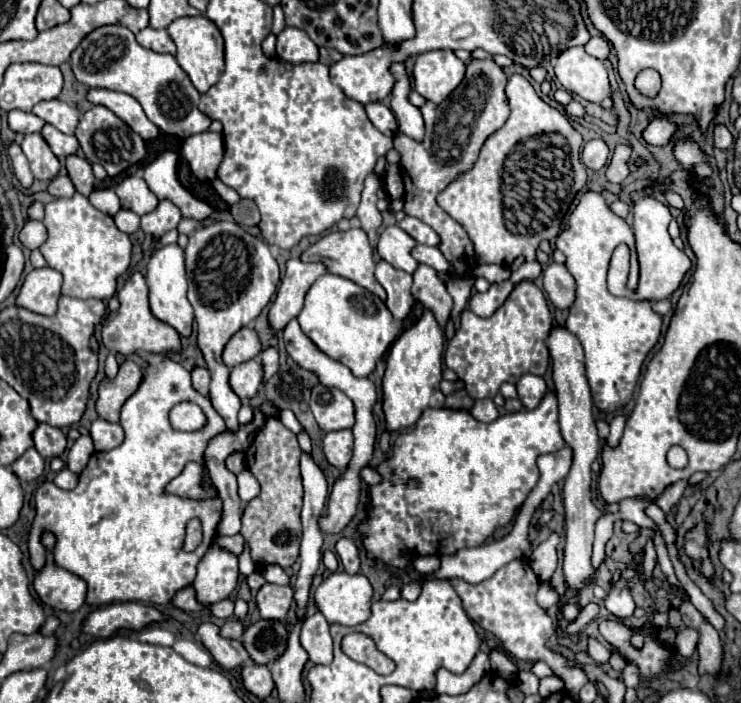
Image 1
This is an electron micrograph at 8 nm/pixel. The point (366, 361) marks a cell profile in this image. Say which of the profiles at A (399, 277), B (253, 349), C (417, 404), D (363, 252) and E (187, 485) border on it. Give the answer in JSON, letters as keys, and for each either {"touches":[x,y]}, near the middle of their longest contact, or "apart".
{"A":{"touches":[390,312]},"B":"apart","C":{"touches":[392,344]},"D":{"touches":[358,284]},"E":"apart"}

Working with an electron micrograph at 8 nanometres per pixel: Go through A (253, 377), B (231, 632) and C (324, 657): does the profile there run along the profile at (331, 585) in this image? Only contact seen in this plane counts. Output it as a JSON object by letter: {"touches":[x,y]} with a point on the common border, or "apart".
{"A":"apart","B":"apart","C":{"touches":[324,616]}}

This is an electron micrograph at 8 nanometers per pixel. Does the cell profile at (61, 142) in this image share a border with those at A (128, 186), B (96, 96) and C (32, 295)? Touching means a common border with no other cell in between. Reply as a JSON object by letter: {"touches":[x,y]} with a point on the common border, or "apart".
{"A":"apart","B":"apart","C":"apart"}

